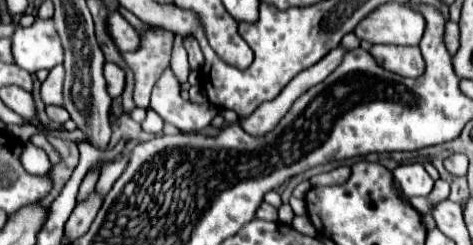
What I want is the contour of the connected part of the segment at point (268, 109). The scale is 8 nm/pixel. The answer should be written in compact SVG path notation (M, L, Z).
M337 46L335 50L331 50L323 60L319 60L315 66L303 70L301 74L297 74L283 90L281 94L271 100L271 102L263 102L263 106L259 106L259 110L255 110L247 120L239 120L239 124L243 126L243 130L255 138L271 132L281 118L289 112L289 108L295 104L295 100L305 94L311 86L323 82L341 62L343 56L349 50L345 46Z

